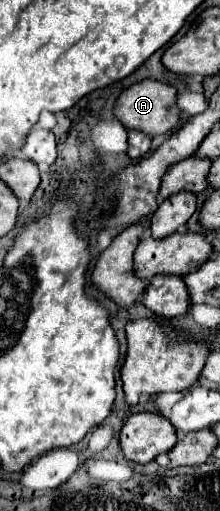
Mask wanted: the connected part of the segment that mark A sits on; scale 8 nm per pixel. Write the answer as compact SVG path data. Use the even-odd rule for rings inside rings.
M141 80L137 84L131 84L127 90L121 92L121 96L115 102L113 114L127 130L141 130L145 134L163 134L173 130L179 124L179 110L175 106L175 94L177 90L169 84L157 82L157 80Z

